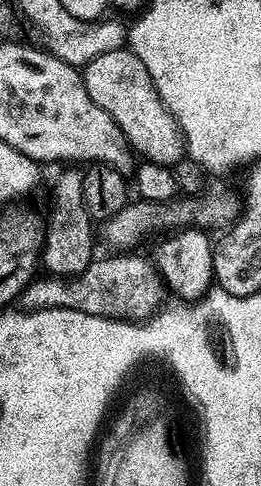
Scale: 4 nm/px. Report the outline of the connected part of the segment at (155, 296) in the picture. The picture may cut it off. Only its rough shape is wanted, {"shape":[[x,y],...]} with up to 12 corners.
{"shape":[[139,252],[36,277],[18,305],[142,323],[165,285]]}

